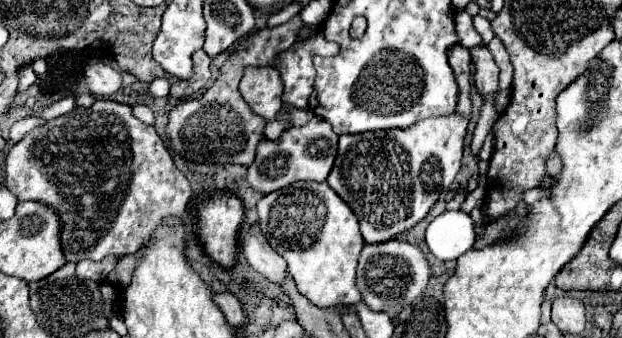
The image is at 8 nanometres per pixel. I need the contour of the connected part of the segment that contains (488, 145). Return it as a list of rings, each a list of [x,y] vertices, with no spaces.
[[[493,130],[486,137],[482,149],[479,153],[479,159],[489,161],[494,151],[495,136]]]

